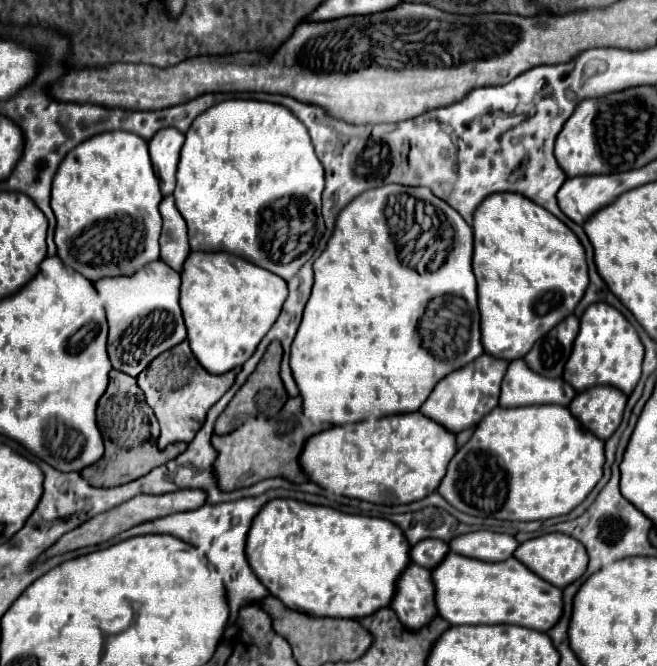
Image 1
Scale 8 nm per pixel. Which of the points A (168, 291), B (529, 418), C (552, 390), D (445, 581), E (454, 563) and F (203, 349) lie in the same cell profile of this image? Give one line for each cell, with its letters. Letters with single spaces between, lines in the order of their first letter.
A
B
C
D E
F

